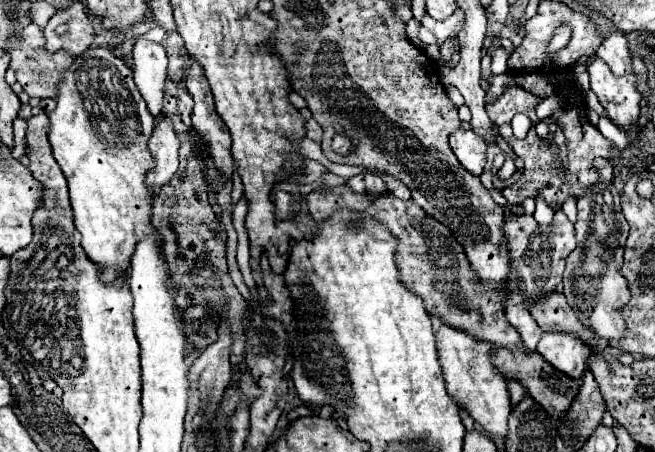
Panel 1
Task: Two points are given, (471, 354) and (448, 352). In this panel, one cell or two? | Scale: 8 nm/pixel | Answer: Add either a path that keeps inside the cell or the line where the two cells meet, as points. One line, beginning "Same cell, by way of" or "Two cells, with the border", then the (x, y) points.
Same cell, by way of (459, 367)

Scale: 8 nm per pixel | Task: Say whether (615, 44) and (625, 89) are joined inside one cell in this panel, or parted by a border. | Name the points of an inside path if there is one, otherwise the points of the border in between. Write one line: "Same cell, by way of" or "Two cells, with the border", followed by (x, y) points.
Two cells, with the border (596, 57), (599, 57), (605, 64), (607, 64), (607, 66), (611, 69), (612, 75), (615, 75), (616, 77), (623, 77), (634, 73)

